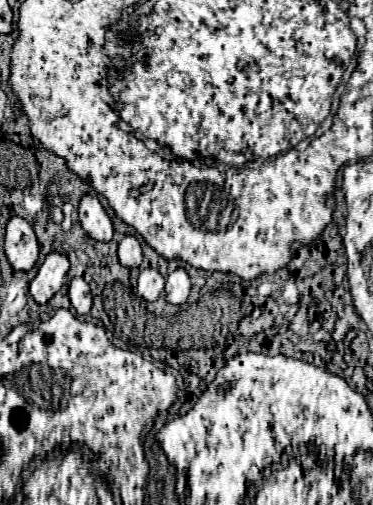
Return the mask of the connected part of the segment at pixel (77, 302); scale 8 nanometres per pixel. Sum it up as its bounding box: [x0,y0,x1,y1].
[69,278,91,314]

